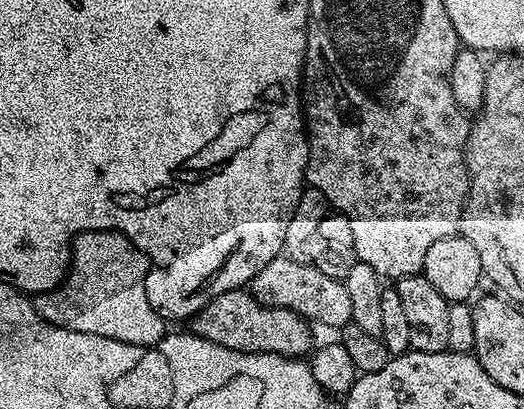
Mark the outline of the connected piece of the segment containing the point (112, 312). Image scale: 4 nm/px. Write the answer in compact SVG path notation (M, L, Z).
M111 229L81 232L73 238L70 245L70 266L65 280L51 292L34 296L36 311L43 320L65 330L101 335L128 345L152 348L167 335L167 322L151 307L148 291L149 267L149 257L121 233Z

